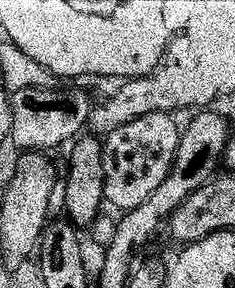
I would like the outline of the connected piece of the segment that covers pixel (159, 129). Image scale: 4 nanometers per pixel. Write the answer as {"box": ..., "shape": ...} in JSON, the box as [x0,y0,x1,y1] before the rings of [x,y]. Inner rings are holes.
{"box":[101,113,182,211],"shape":[[[149,113],[104,138],[101,162],[105,176],[105,200],[110,206],[113,204],[120,211],[128,211],[147,203],[147,199],[159,191],[175,163],[181,142],[182,126],[173,120],[168,113]]]}

